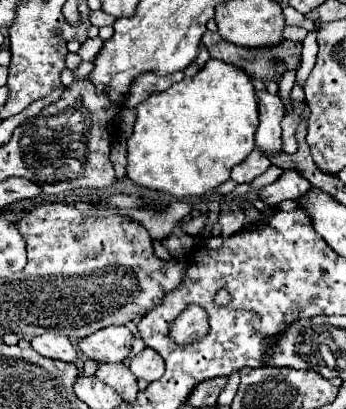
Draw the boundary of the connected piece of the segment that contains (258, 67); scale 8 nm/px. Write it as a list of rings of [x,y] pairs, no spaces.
[[[207,30],[203,34],[203,44],[207,46],[207,50],[213,58],[235,64],[235,66],[243,68],[249,76],[253,76],[257,80],[263,80],[263,82],[269,82],[269,80],[277,82],[285,72],[295,72],[299,68],[301,50],[303,50],[301,42],[291,42],[291,40],[283,40],[277,46],[271,46],[271,48],[243,48],[243,46],[235,46],[231,42],[223,40],[217,32],[211,32],[211,30]]]

